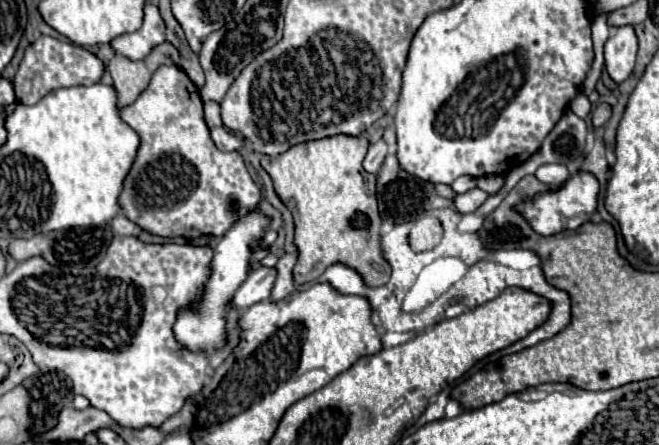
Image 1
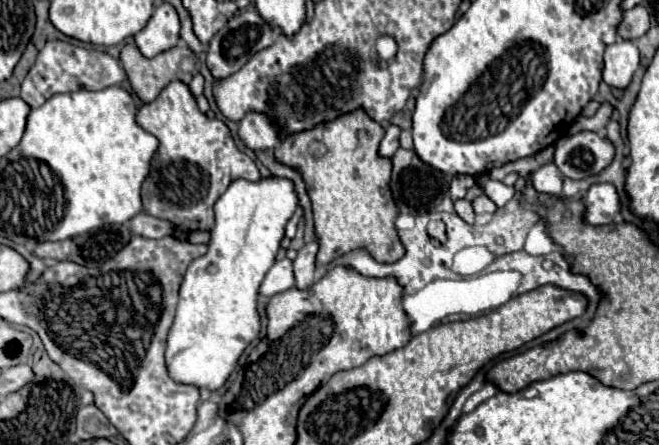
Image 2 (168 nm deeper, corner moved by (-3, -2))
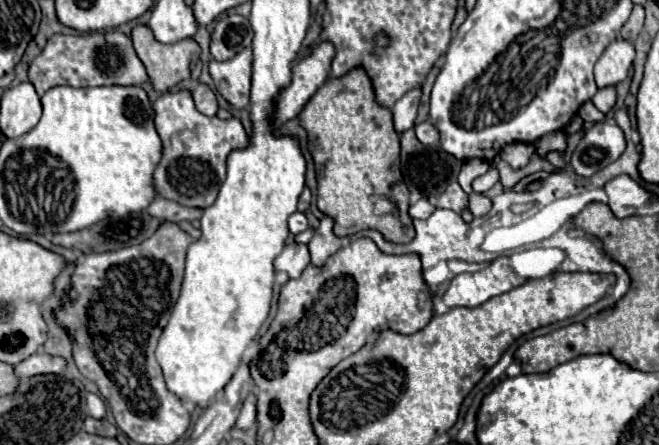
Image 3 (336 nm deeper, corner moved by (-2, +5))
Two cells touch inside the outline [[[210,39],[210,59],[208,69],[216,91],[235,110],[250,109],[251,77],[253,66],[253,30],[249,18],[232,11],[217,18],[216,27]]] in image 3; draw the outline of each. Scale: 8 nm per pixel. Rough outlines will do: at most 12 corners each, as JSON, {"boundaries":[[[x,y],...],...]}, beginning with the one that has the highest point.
{"boundaries":[[[232,11],[217,18],[210,59],[228,61],[252,46],[249,18]],[[253,48],[208,61],[216,91],[250,109]]]}

